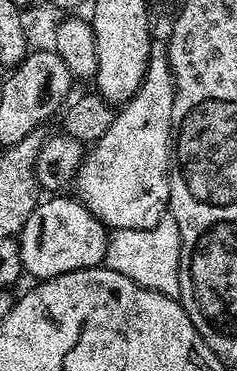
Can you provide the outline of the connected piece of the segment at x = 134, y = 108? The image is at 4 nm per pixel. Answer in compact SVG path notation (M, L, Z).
M154 44L149 50L149 62L147 63L147 71L143 75L143 83L139 87L139 91L135 91L135 95L130 101L124 102L116 110L111 127L107 127L107 135L103 135L98 141L92 142L91 148L86 152L84 161L81 162L77 179L75 182L76 200L86 205L93 214L100 219L110 230L119 229L150 229L155 227L155 223L159 223L159 219L166 216L167 206L169 203L169 166L171 164L171 142L173 140L173 101L177 98L177 91L173 87L173 68L169 65L169 51L164 44Z

